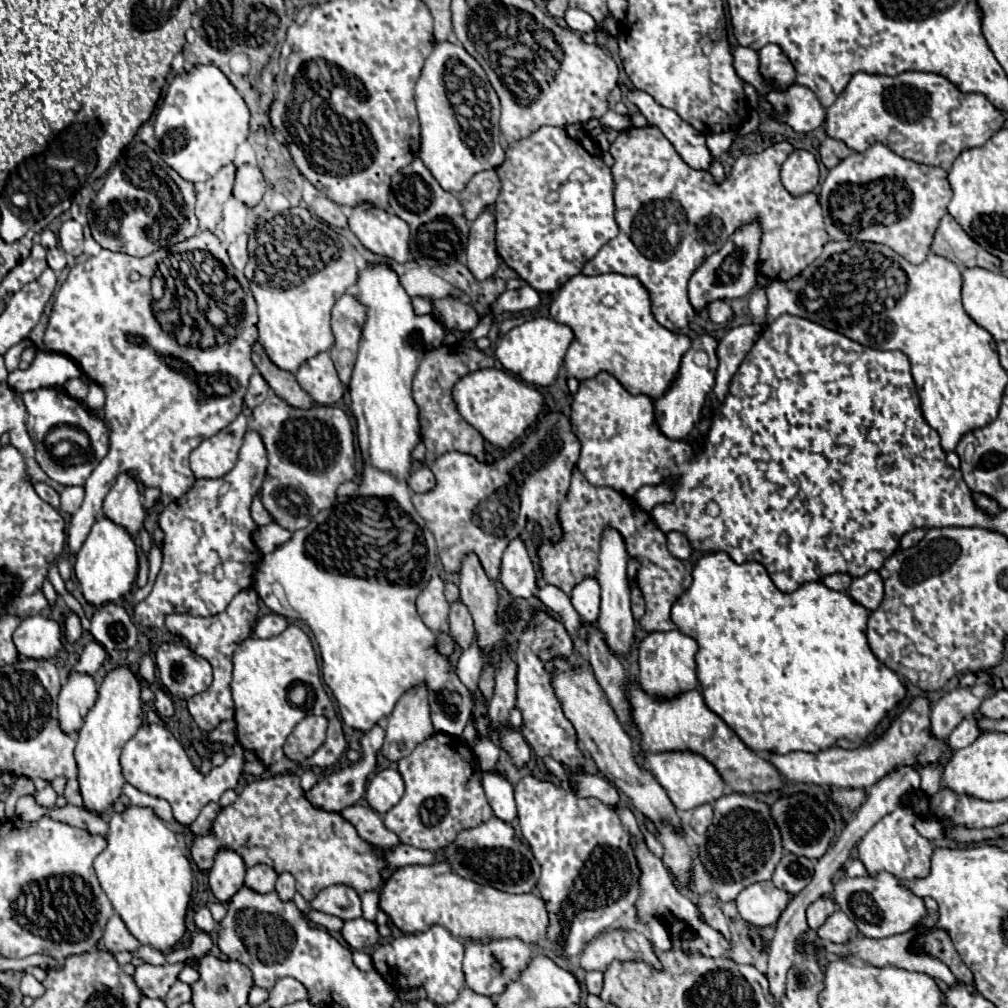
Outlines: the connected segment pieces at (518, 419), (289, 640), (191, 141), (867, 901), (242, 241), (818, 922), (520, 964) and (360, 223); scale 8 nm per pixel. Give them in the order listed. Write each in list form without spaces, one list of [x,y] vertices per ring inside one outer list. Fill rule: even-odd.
[[[484,368],[464,376],[454,386],[452,394],[462,418],[498,448],[508,448],[522,438],[524,432],[538,420],[544,406],[544,396],[534,386],[498,368]]]
[[[288,624],[288,628],[280,636],[268,640],[256,636],[246,638],[234,652],[234,676],[230,688],[236,706],[234,720],[238,742],[242,744],[242,748],[256,752],[256,756],[272,774],[300,768],[300,764],[294,764],[284,756],[282,746],[288,734],[306,714],[326,716],[330,720],[330,736],[328,742],[324,742],[310,760],[302,762],[302,766],[330,766],[346,750],[346,740],[340,720],[336,718],[334,704],[322,688],[314,646],[308,634],[296,624]]]
[[[194,66],[190,72],[178,74],[168,86],[166,96],[162,98],[162,104],[154,120],[158,152],[162,160],[172,170],[176,170],[184,180],[188,182],[210,180],[222,166],[230,164],[236,158],[238,144],[242,144],[248,136],[248,120],[250,120],[248,106],[238,94],[238,90],[232,86],[232,82],[226,78],[226,74],[216,66]]]
[[[880,872],[874,878],[842,878],[834,886],[834,900],[840,906],[840,910],[848,918],[852,918],[858,930],[868,938],[888,938],[904,934],[908,930],[914,930],[928,916],[924,900],[888,872]]]
[[[242,234],[242,236],[238,236],[238,238],[228,246],[230,260],[232,260],[232,264],[234,264],[238,270],[244,270],[244,266],[246,266],[246,262],[248,262],[246,244],[248,244],[248,236]]]
[[[818,898],[816,902],[812,902],[810,906],[808,906],[808,910],[806,910],[806,918],[808,918],[808,926],[812,928],[812,930],[816,930],[816,928],[820,928],[822,924],[824,924],[824,920],[832,914],[836,910],[836,904],[834,904],[834,900],[830,900],[830,898]]]
[[[502,938],[502,940],[466,940],[464,942],[464,976],[466,986],[480,996],[498,996],[504,986],[528,966],[532,960],[532,950],[520,938]]]
[[[360,204],[352,210],[348,226],[362,246],[380,258],[390,258],[398,264],[410,259],[409,226],[390,210],[376,210],[370,204]]]

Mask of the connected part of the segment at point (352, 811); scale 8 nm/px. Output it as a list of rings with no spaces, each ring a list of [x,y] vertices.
[[[356,804],[356,806],[350,806],[348,810],[342,810],[340,814],[358,830],[358,836],[368,844],[378,846],[384,852],[390,852],[400,844],[400,838],[384,826],[382,816],[372,808]]]

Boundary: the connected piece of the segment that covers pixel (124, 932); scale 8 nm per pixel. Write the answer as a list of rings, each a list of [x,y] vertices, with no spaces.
[[[114,914],[108,922],[108,926],[104,928],[104,946],[108,948],[108,952],[116,954],[116,952],[134,952],[140,948],[140,942],[136,942],[136,938],[132,938],[130,930],[124,926],[122,918],[118,914]]]

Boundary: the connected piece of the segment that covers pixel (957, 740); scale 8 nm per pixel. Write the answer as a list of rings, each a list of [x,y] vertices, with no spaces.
[[[966,718],[966,720],[962,720],[962,722],[954,728],[954,732],[948,736],[948,744],[950,744],[954,750],[958,750],[958,748],[964,748],[964,746],[972,744],[978,736],[980,736],[980,730],[978,730],[976,722],[974,722],[972,718]]]

